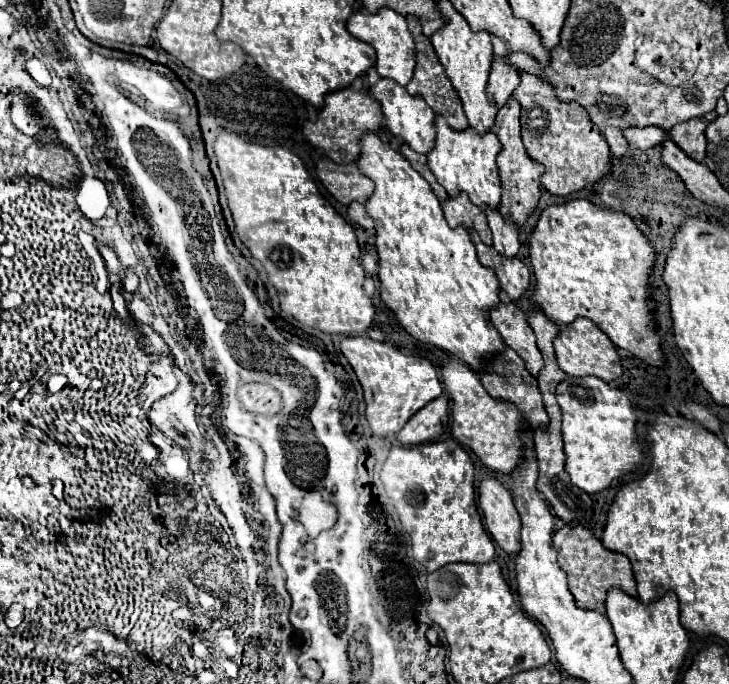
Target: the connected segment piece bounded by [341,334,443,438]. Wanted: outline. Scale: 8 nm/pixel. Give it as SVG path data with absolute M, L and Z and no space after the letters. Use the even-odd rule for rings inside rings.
M367 334L343 338L341 352L361 382L367 404L365 418L375 436L393 438L417 410L421 410L443 392L437 370L429 360L419 362L413 356L405 356L391 348L386 342L371 340Z

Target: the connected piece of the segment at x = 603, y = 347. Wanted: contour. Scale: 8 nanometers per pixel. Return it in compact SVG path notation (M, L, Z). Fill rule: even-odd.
M577 318L567 328L563 328L555 336L553 346L555 346L559 368L569 376L589 376L591 374L605 382L611 382L617 376L621 376L621 360L617 356L613 342L589 318Z

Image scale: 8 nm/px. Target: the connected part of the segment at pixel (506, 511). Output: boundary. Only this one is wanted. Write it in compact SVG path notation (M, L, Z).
M493 476L483 478L479 484L479 506L493 540L505 552L517 554L521 548L521 521L509 490Z

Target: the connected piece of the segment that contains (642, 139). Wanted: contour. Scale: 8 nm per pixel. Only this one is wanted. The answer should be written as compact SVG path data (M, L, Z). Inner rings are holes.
M647 126L647 128L625 128L623 136L635 148L651 148L651 146L661 144L665 140L667 132L663 132L661 128Z

